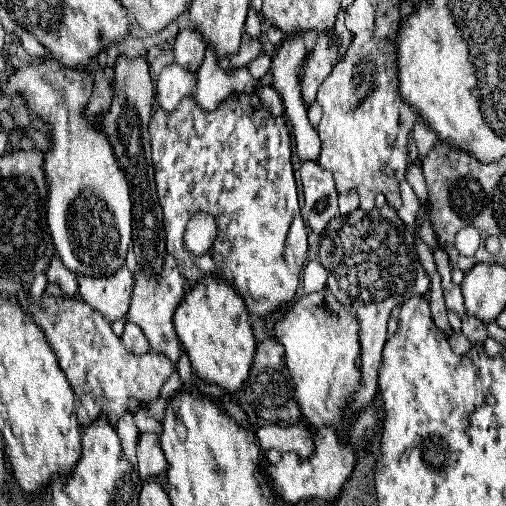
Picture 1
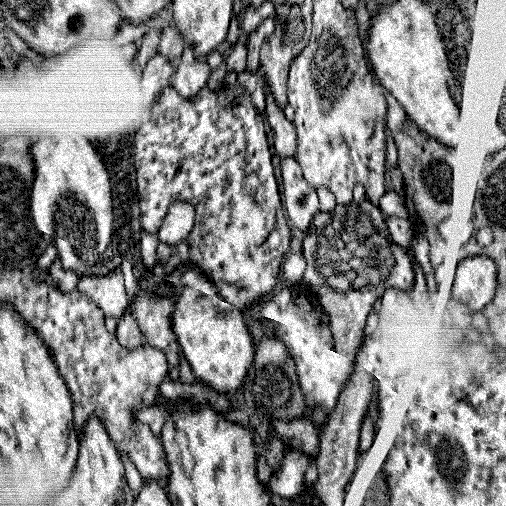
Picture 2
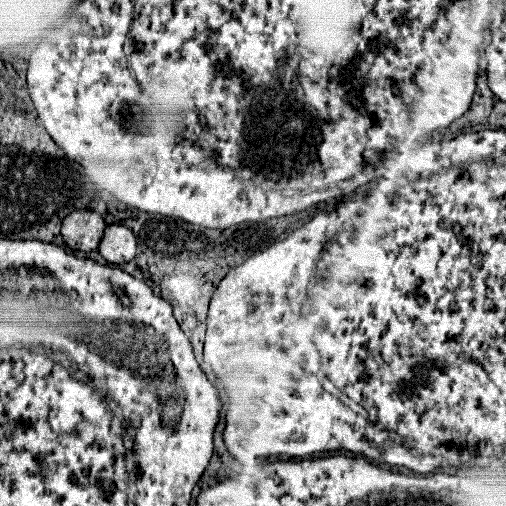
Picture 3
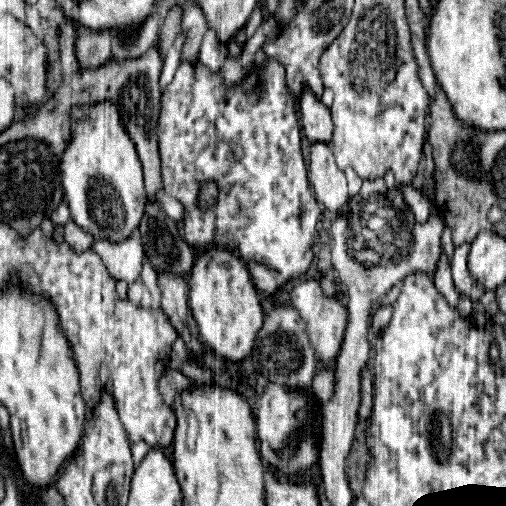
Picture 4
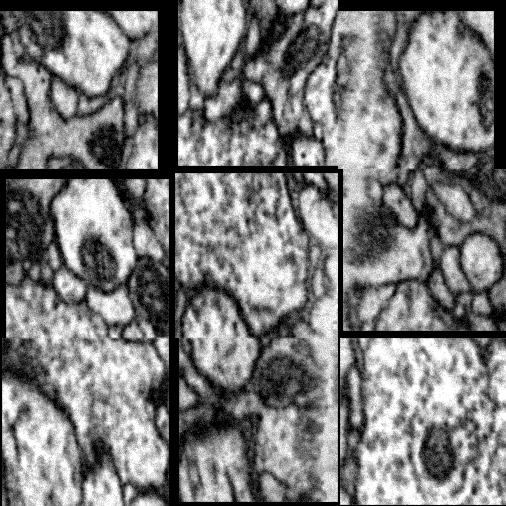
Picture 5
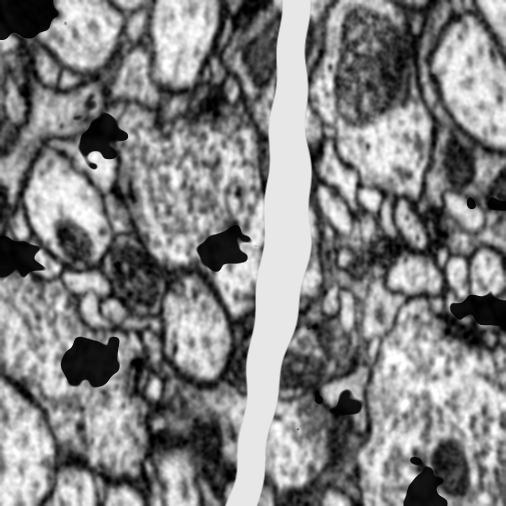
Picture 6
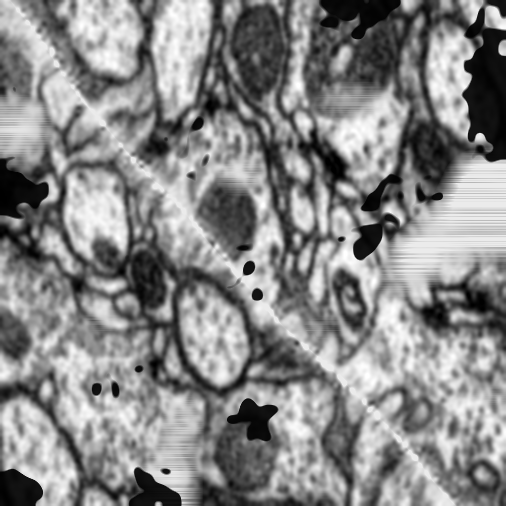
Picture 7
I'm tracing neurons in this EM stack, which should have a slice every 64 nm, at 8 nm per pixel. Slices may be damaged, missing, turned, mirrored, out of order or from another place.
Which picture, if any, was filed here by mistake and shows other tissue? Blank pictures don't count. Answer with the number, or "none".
3

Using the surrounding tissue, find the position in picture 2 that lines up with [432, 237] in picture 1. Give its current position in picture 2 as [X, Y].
[416, 231]

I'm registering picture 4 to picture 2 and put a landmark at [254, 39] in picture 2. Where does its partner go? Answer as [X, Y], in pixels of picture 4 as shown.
[291, 19]

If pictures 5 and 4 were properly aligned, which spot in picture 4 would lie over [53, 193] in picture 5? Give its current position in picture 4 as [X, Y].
[63, 142]

